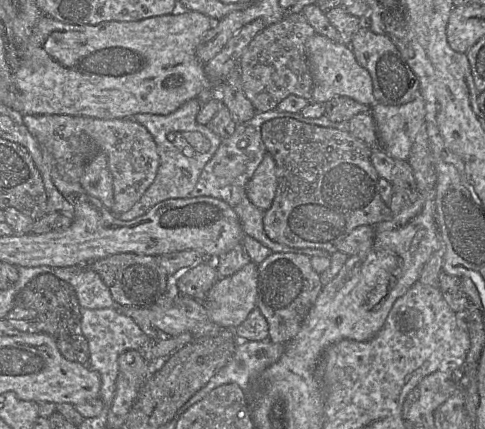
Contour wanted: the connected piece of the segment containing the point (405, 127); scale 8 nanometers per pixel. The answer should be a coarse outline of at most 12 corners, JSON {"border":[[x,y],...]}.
{"border":[[420,92],[406,104],[375,103],[380,147],[407,160],[425,123]]}

